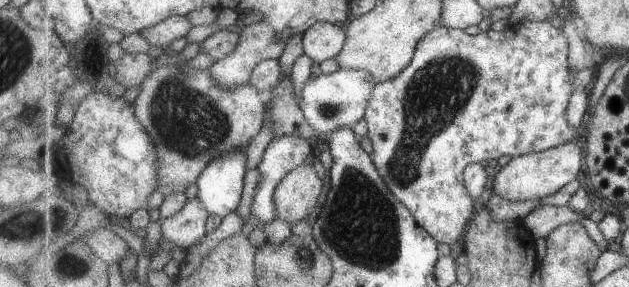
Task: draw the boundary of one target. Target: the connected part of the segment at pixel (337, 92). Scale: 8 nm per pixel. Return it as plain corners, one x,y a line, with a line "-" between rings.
341,68
335,73
320,75
319,77
311,75
305,82
299,106
304,112
306,121
320,134
329,136
336,130
342,128
354,128
354,126
361,122
366,115
370,100
372,99
372,92
375,90
376,83
372,76
364,70
349,70

